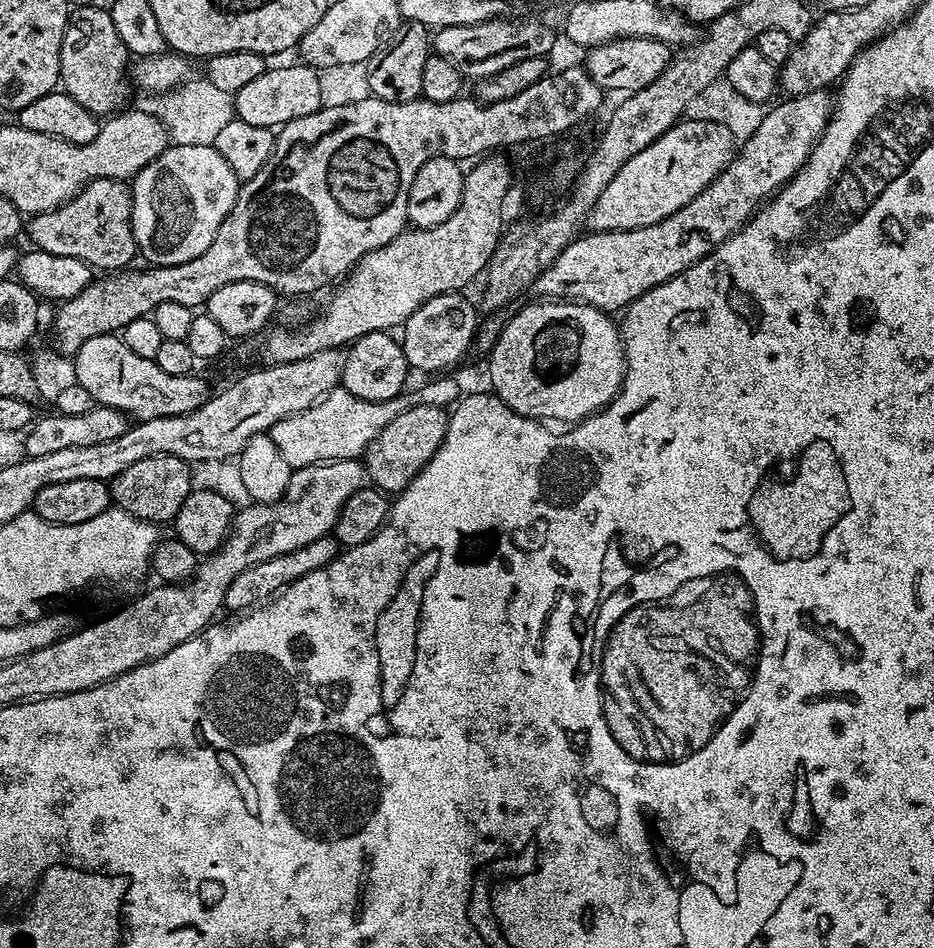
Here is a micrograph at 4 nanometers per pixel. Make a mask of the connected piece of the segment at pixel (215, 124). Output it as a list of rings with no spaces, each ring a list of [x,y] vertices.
[[[190,78],[177,88],[157,93],[144,104],[145,111],[157,116],[167,129],[169,139],[178,145],[213,145],[219,131],[228,122],[235,119],[235,101],[233,95],[214,86],[206,78]]]

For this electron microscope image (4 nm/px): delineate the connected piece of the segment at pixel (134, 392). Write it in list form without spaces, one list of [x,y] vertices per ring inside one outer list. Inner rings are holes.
[[[116,334],[95,336],[82,342],[74,363],[75,383],[86,386],[87,392],[95,398],[97,404],[122,410],[136,422],[198,410],[198,406],[205,404],[210,395],[208,384],[200,374],[166,374],[166,370],[162,370],[155,359],[138,354],[129,341]]]

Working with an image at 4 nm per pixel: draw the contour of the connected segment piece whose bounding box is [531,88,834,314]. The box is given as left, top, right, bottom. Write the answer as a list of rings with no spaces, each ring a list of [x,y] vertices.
[[[819,88],[810,94],[781,99],[781,104],[773,103],[758,130],[739,145],[739,155],[698,198],[682,206],[682,210],[674,210],[670,218],[654,222],[654,226],[577,236],[532,283],[531,291],[545,300],[589,304],[616,314],[646,290],[654,290],[654,286],[682,274],[729,240],[798,174],[832,119],[834,96],[830,93]]]

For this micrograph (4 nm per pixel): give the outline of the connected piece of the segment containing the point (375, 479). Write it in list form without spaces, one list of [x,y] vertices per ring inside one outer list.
[[[429,404],[402,410],[402,414],[386,425],[364,451],[362,463],[367,479],[385,494],[403,492],[405,486],[426,467],[442,446],[448,429],[448,418],[449,413],[445,409]]]

